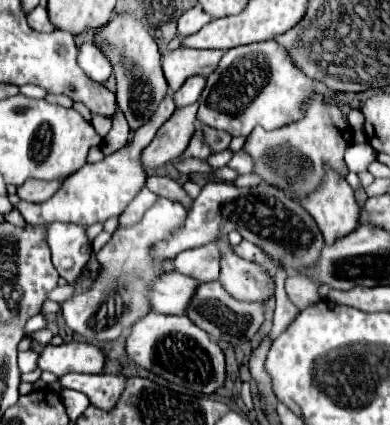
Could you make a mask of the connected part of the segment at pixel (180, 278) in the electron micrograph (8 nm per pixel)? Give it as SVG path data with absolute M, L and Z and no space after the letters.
M170 272L160 276L152 284L150 304L154 312L160 314L186 314L186 308L198 288L198 280L192 276L184 276L180 272Z

